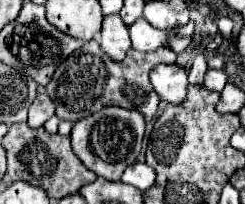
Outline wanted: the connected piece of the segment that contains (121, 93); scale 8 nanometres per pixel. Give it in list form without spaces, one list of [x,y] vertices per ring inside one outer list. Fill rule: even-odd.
[[[89,41],[69,59],[65,59],[61,67],[57,67],[53,79],[47,85],[47,95],[53,99],[57,107],[57,117],[61,121],[69,119],[71,123],[75,123],[111,105],[137,109],[143,113],[145,121],[151,121],[157,113],[159,97],[149,85],[149,71],[159,63],[175,63],[175,57],[177,55],[169,47],[161,47],[151,53],[137,53],[135,49],[129,49],[123,61],[113,61],[101,51],[97,41]]]

